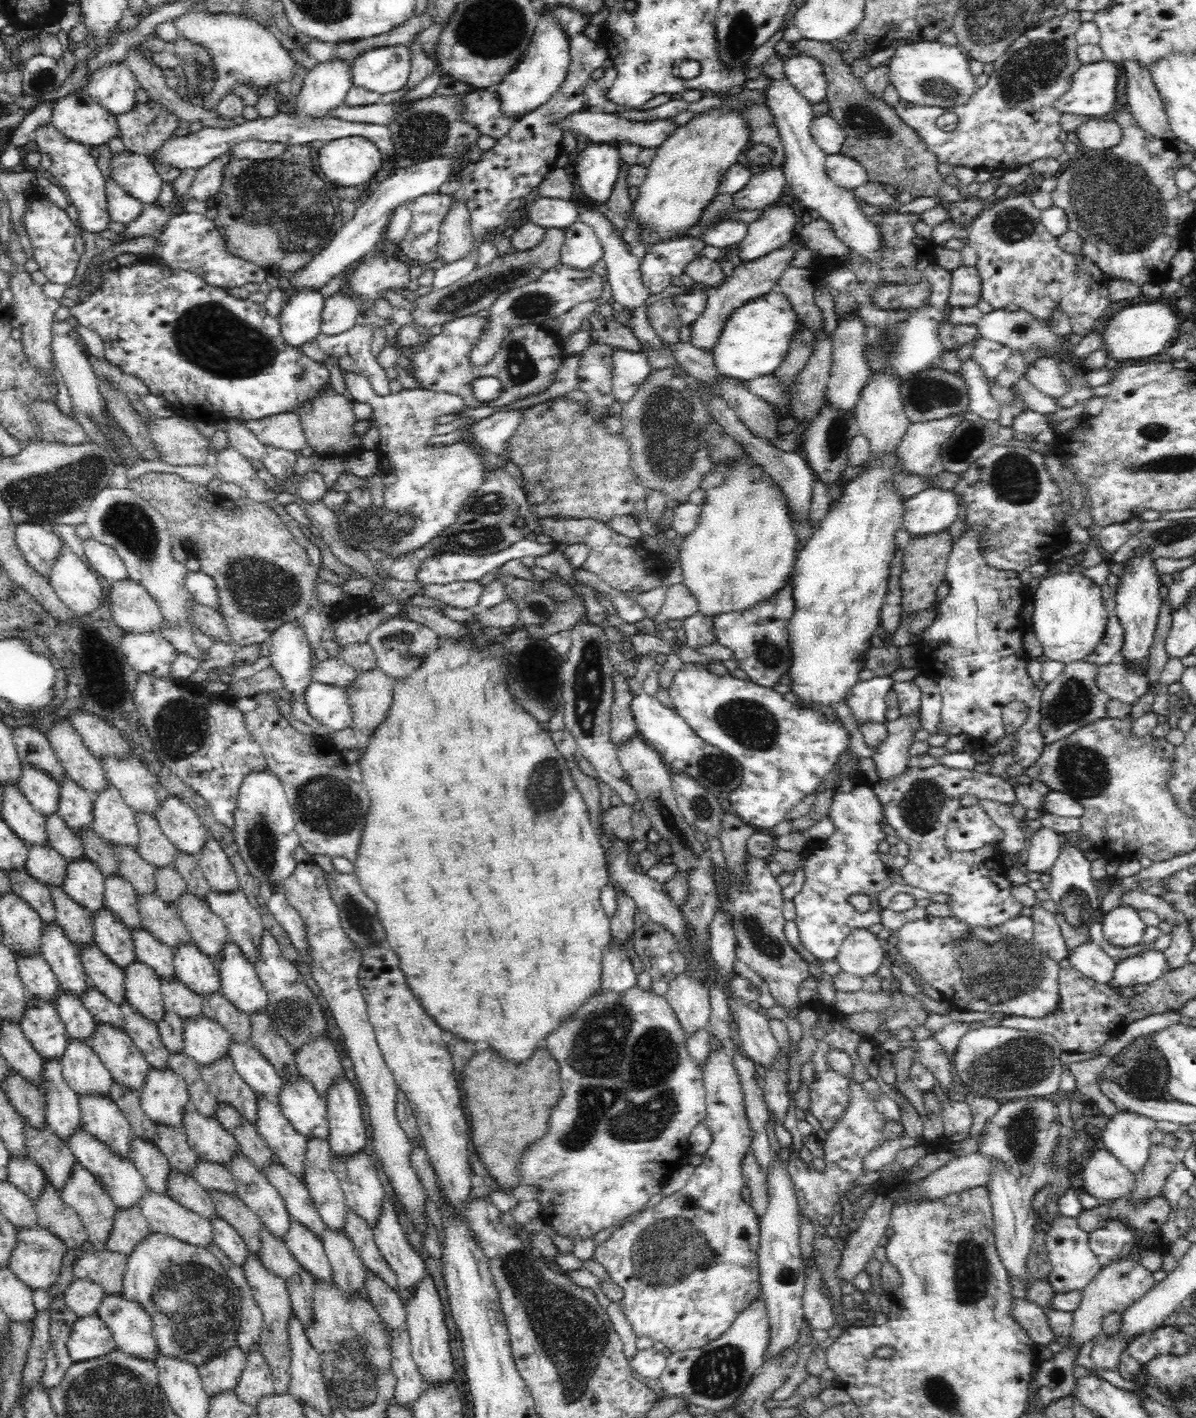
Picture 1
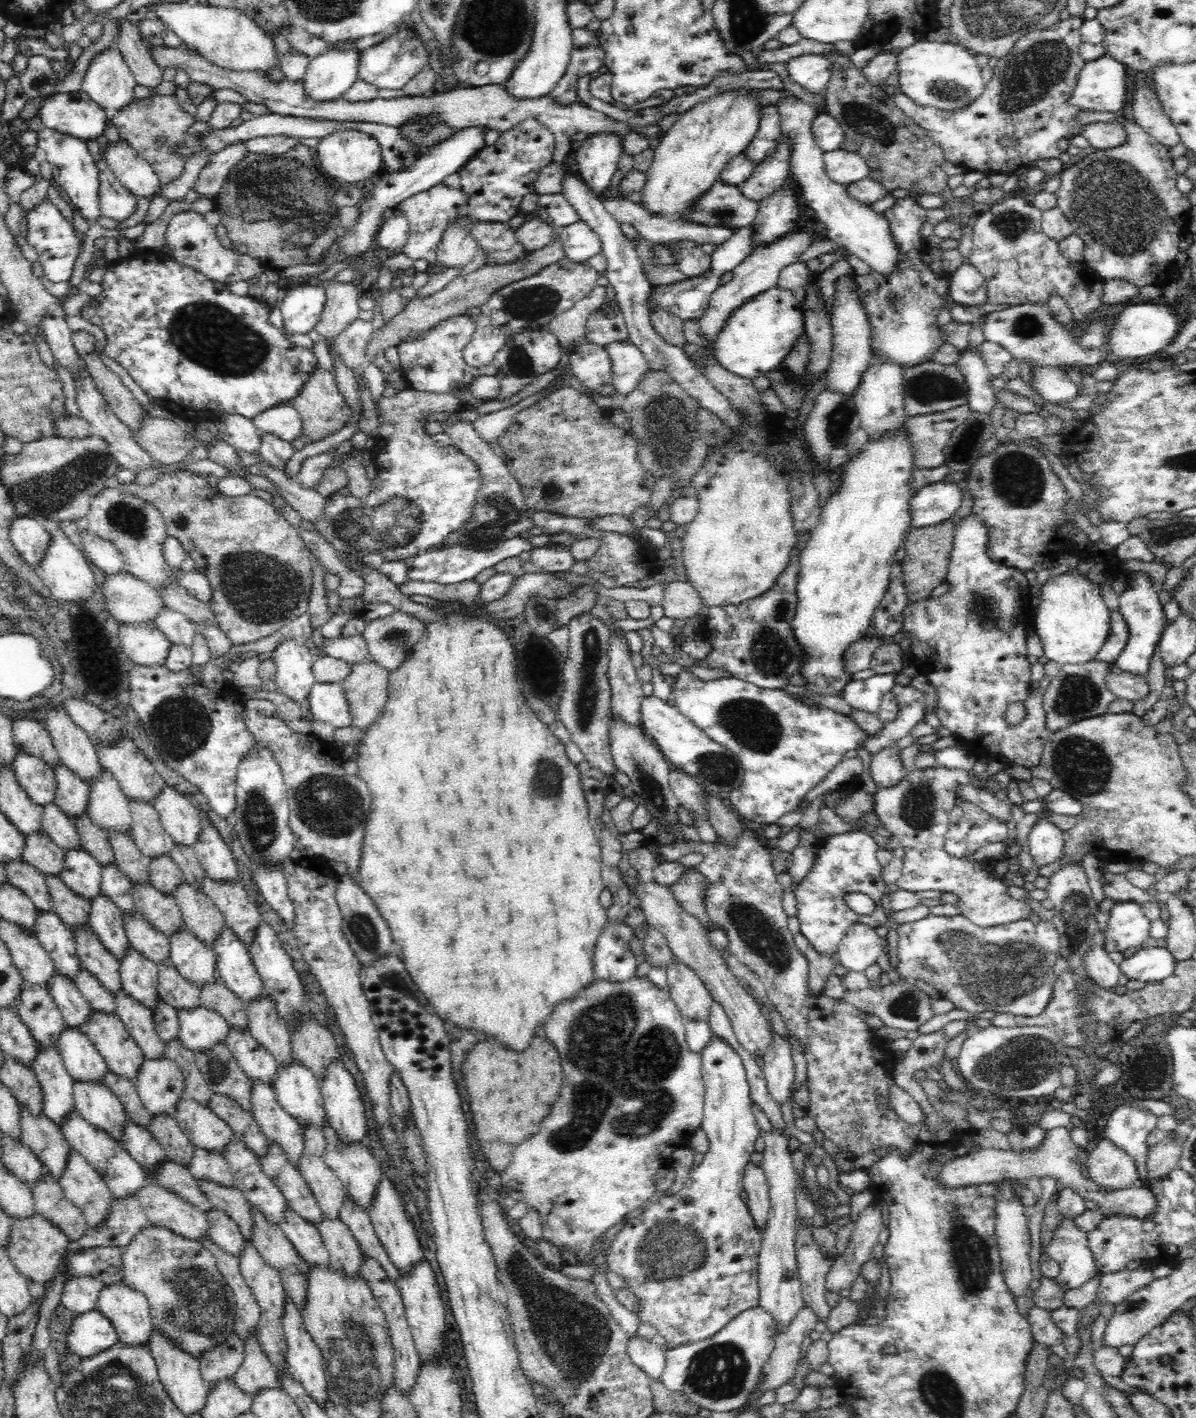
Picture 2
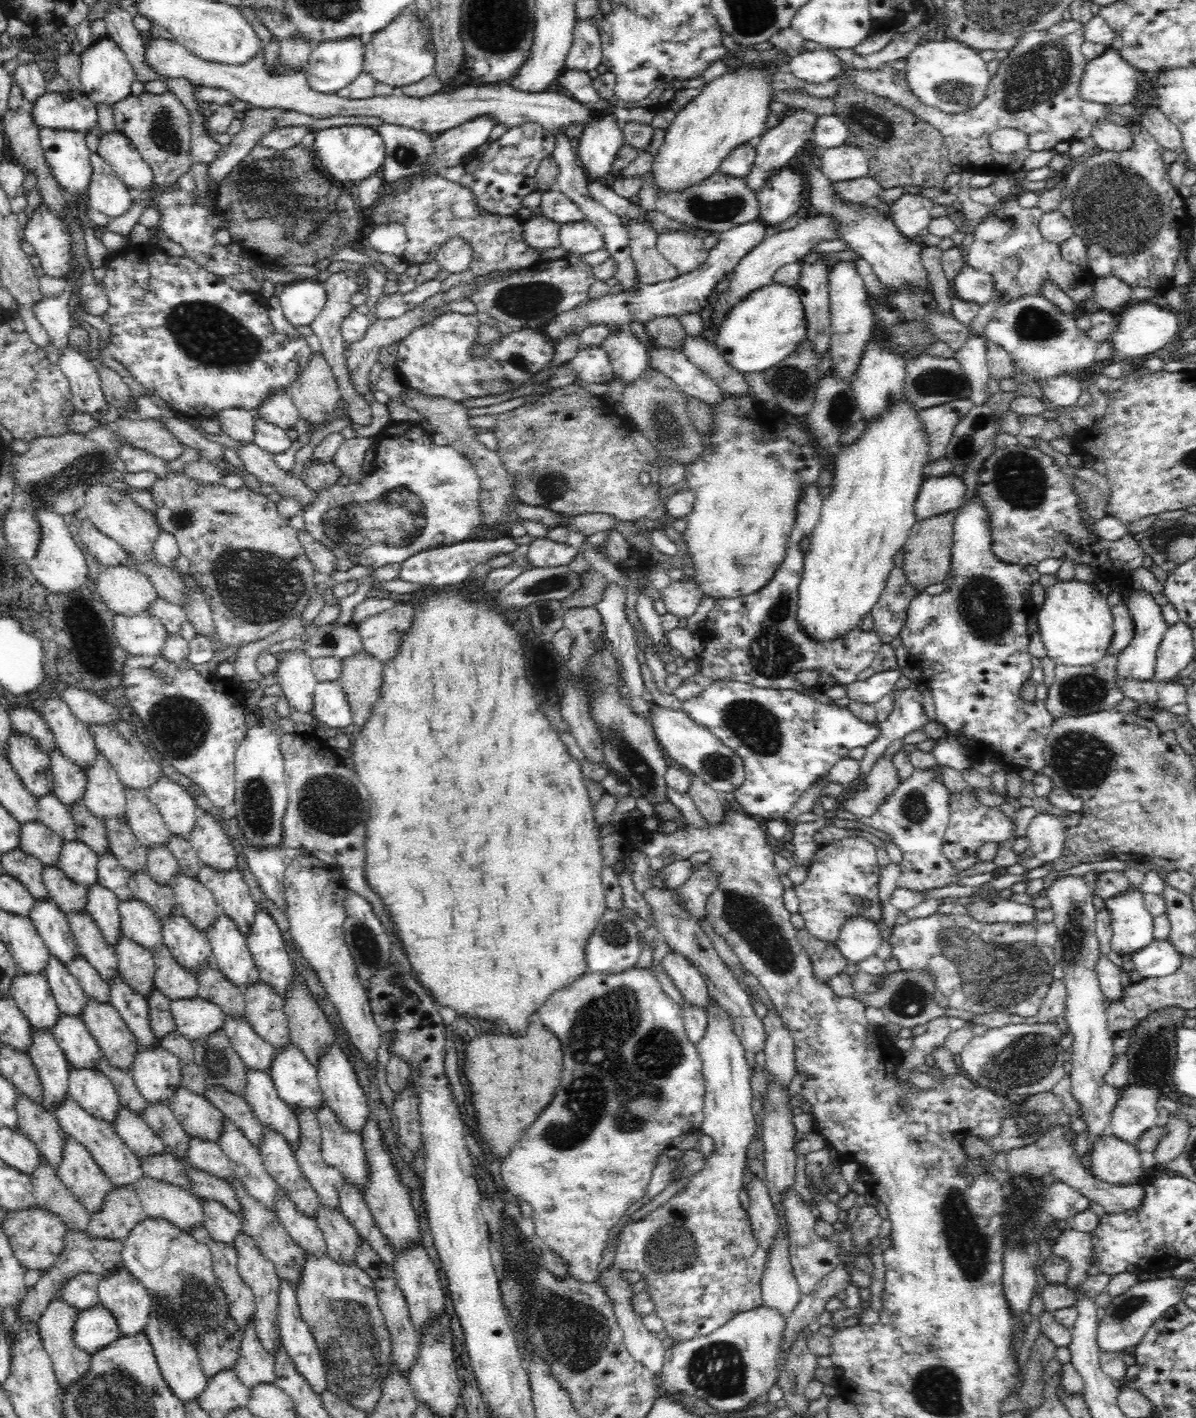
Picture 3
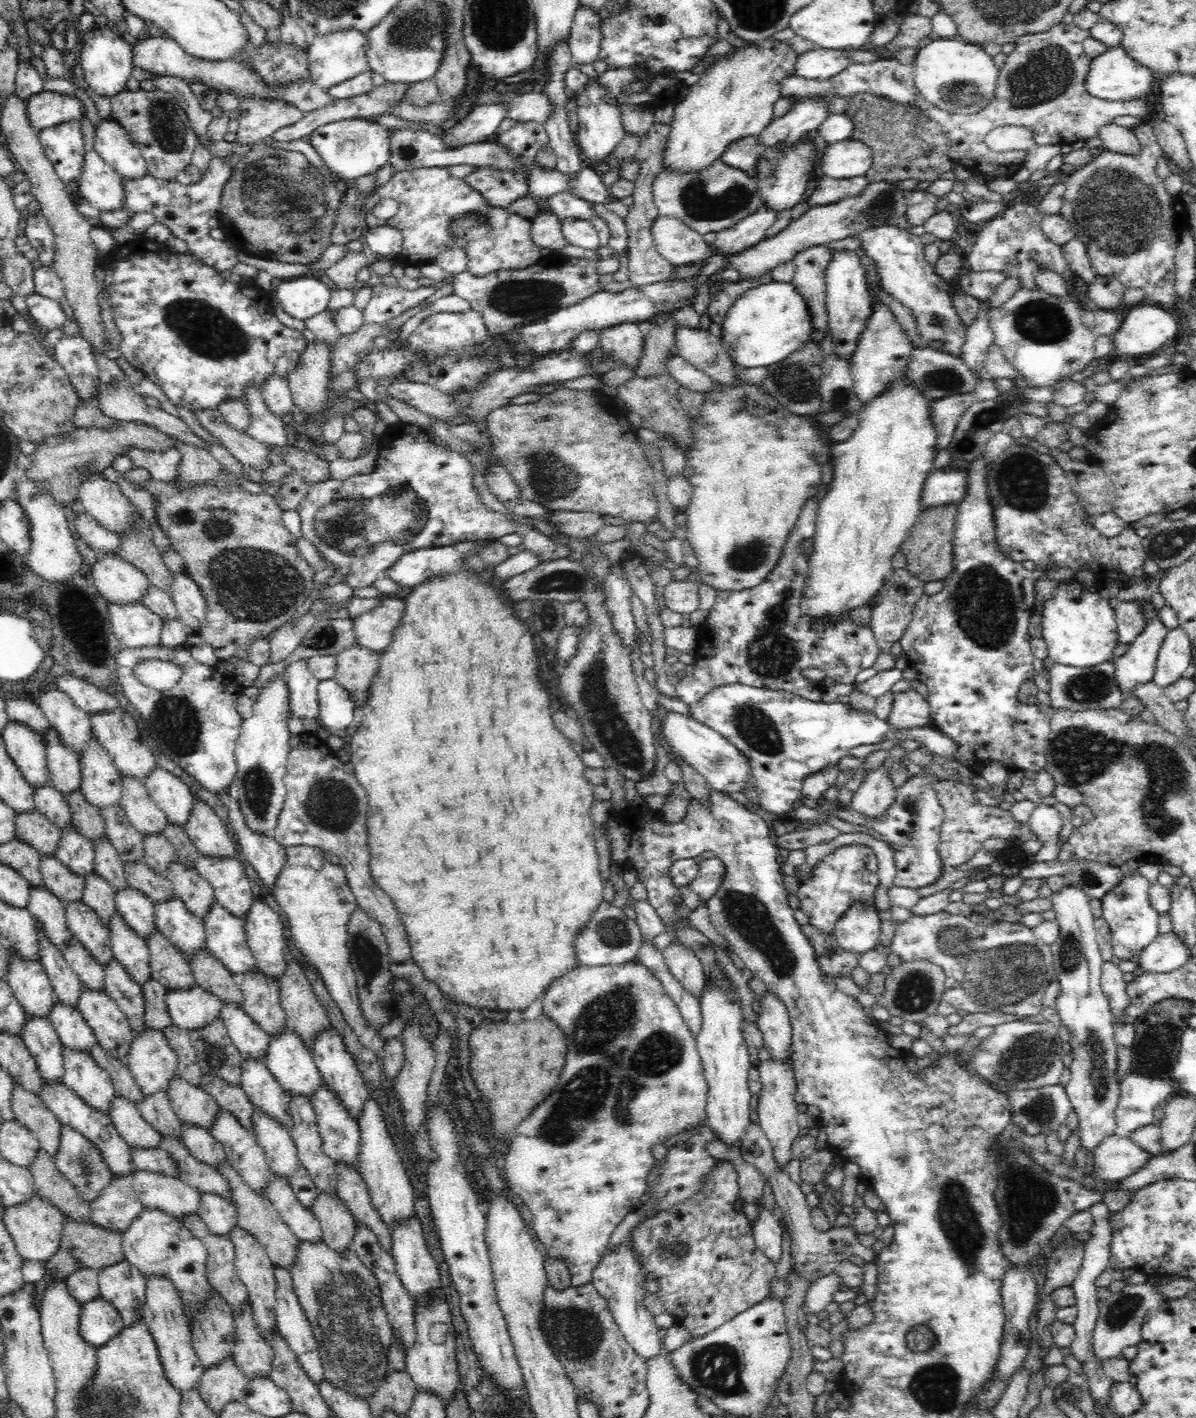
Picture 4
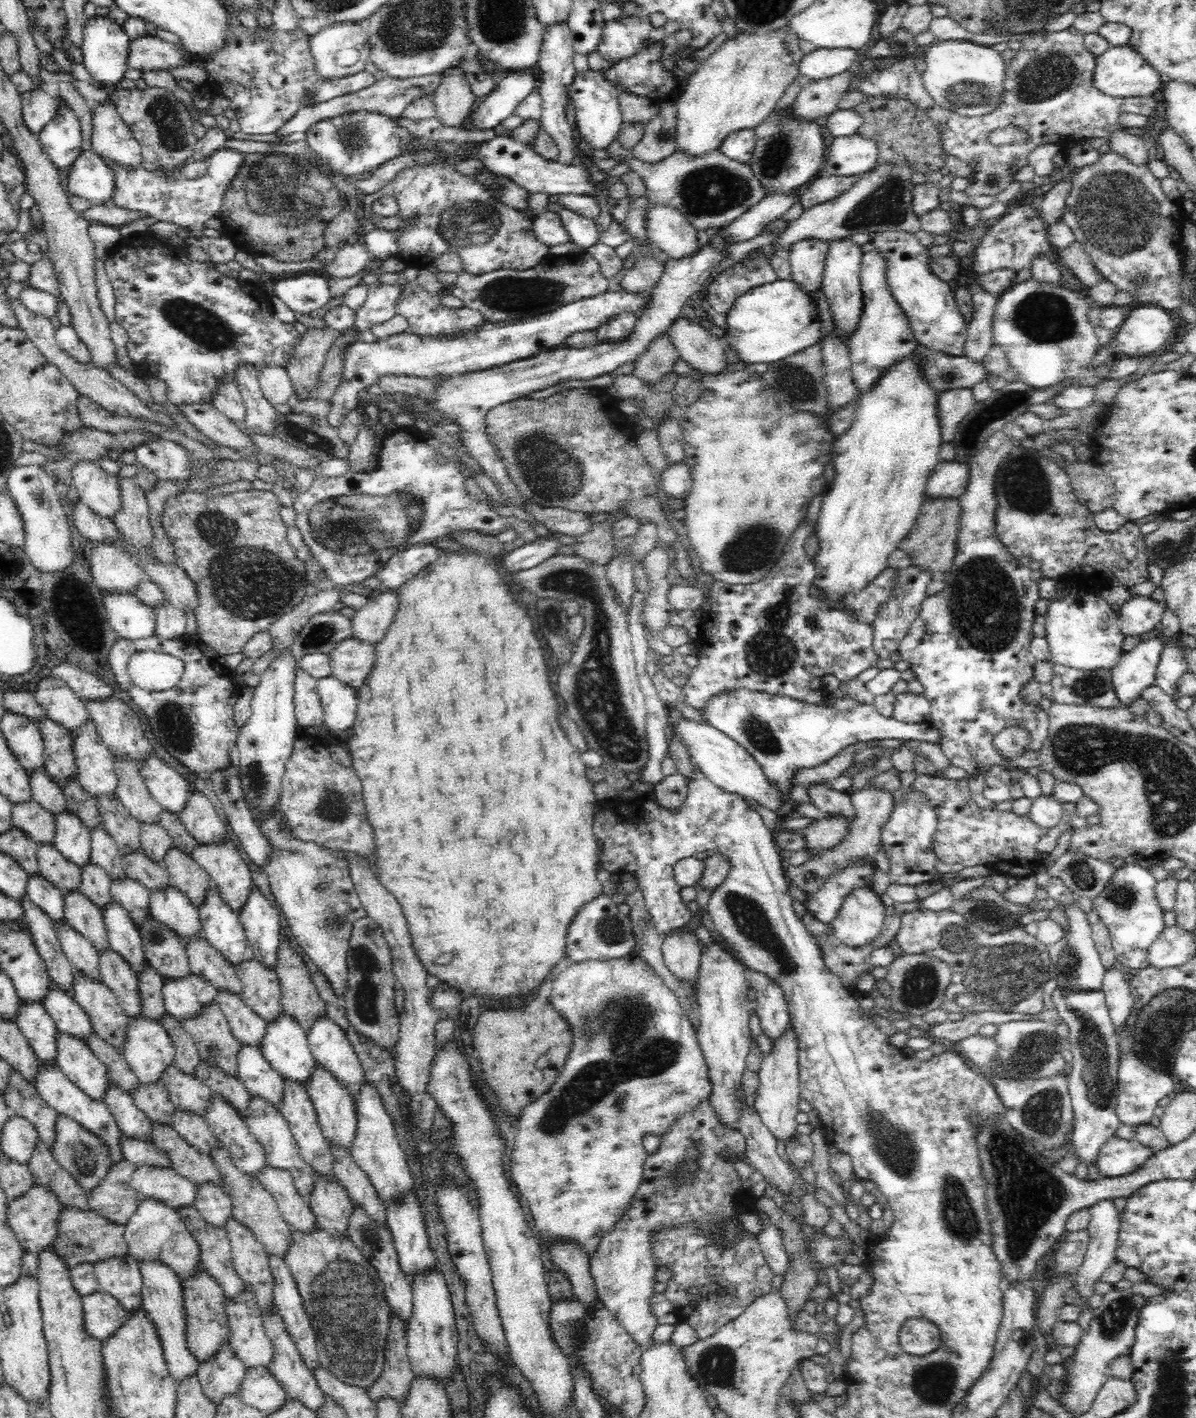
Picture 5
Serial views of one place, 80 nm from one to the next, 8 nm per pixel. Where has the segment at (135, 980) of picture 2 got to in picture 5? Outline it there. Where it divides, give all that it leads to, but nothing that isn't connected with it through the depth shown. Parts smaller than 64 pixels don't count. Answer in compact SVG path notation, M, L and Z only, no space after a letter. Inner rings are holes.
M114 900L108 902L102 914L110 948L124 957L138 974L147 961L139 927L130 919L128 911Z

